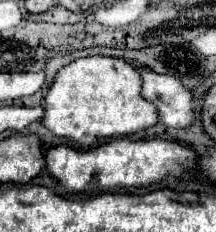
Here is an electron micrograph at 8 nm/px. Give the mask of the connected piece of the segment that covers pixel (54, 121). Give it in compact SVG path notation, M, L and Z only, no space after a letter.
M110 56L78 58L68 66L64 66L62 70L58 70L52 86L44 96L44 116L40 120L40 124L48 132L52 132L54 136L68 138L80 148L98 146L106 140L114 140L120 136L130 136L148 126L154 126L156 122L158 122L156 108L140 98L140 76L136 74L136 70L130 64L126 64L126 60L110 58Z

